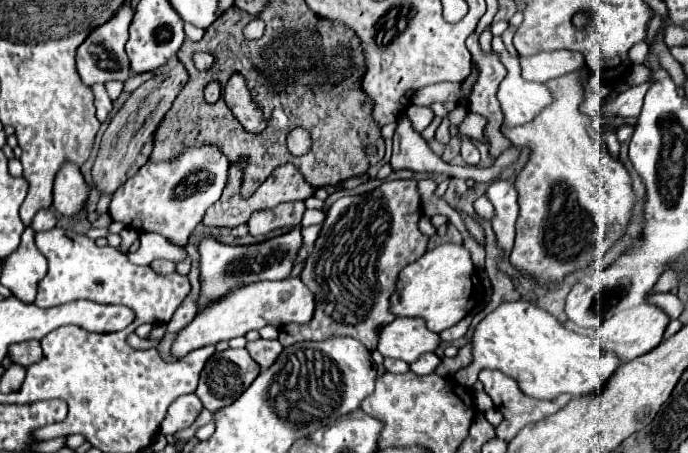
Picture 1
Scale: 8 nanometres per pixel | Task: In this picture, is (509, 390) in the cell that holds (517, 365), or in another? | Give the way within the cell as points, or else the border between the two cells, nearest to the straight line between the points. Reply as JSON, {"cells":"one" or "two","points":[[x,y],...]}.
{"cells":"two","points":[[478,380],[479,373],[483,369],[497,370],[519,383],[519,389],[525,395],[548,400]]}

